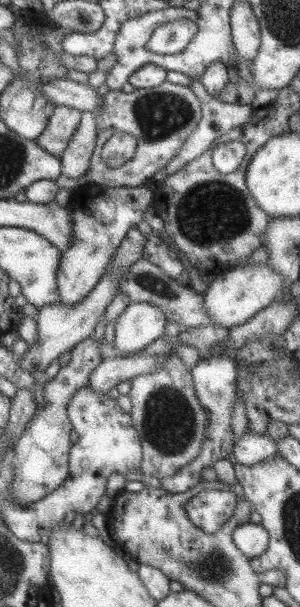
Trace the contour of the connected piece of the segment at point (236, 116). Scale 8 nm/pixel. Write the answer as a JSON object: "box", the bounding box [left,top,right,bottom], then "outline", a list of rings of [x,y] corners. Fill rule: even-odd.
{"box":[164,78,252,176],"outline":[[[199,78],[192,79],[189,89],[195,95],[195,97],[197,97],[199,104],[201,104],[200,118],[193,126],[192,132],[180,145],[177,155],[171,158],[167,162],[167,165],[165,165],[164,171],[166,176],[179,171],[179,169],[181,169],[184,165],[187,165],[189,161],[199,157],[199,155],[201,155],[201,153],[203,153],[210,146],[210,143],[214,139],[217,139],[217,137],[224,135],[234,127],[242,126],[246,121],[249,120],[252,112],[252,107],[250,105],[239,105],[239,103],[221,103],[221,101],[217,101],[212,96],[209,96],[207,91],[205,91],[205,88],[203,88]]]}

